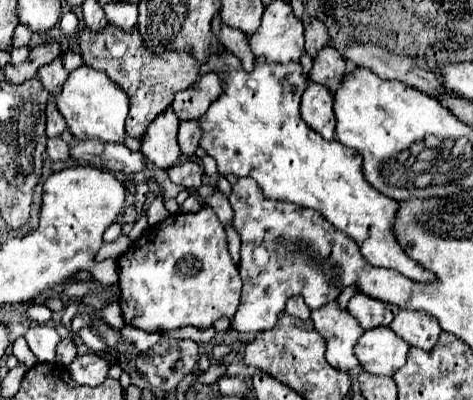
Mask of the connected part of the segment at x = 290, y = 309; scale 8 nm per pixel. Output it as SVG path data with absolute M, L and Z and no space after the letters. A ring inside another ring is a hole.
M292 297L286 305L286 313L290 313L292 317L300 317L300 319L308 319L310 317L310 309L306 305L306 301L302 297Z

